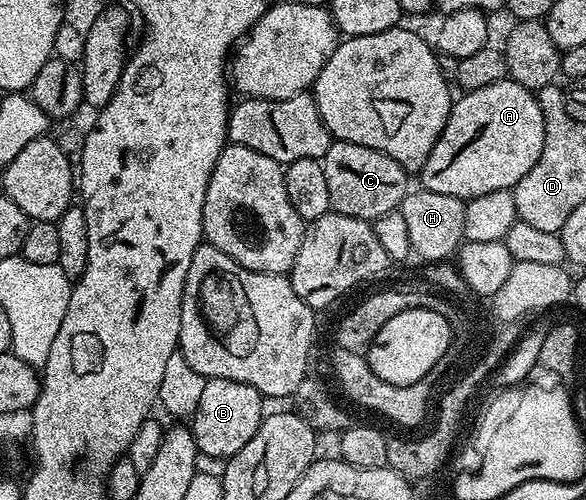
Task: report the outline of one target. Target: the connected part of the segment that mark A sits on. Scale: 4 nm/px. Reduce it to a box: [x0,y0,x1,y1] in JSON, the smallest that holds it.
[420,78,544,201]

